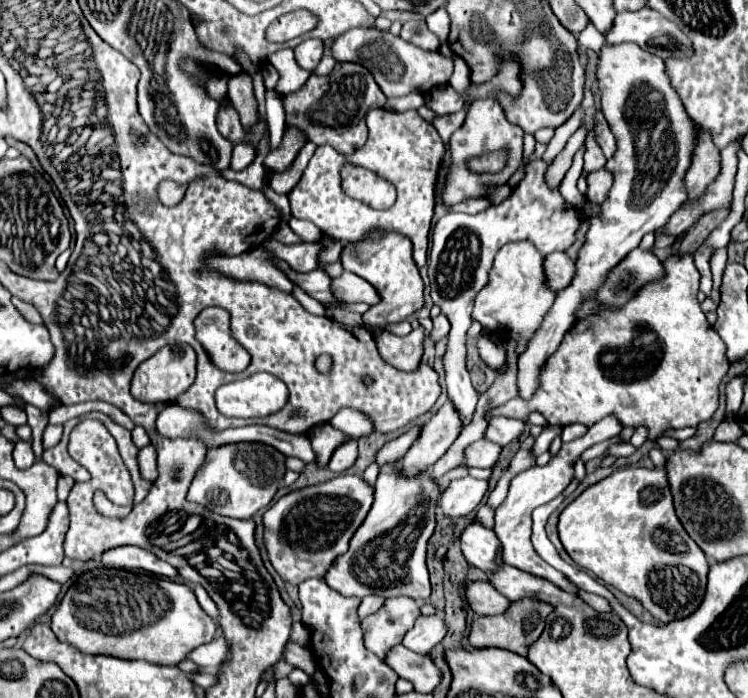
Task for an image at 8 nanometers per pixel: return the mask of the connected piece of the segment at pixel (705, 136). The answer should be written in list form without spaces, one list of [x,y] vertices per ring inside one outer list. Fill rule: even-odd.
[[[699,127],[691,167],[687,169],[683,179],[683,185],[687,191],[685,203],[697,201],[699,197],[703,197],[707,187],[717,179],[719,173],[721,173],[721,153],[713,143],[713,135],[707,129]]]

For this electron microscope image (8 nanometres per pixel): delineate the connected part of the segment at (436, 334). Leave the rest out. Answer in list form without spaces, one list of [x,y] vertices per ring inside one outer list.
[[[439,315],[439,317],[435,317],[433,319],[433,329],[431,329],[431,333],[427,335],[433,343],[437,343],[437,341],[441,341],[443,337],[447,337],[447,333],[449,333],[449,321],[445,319],[445,315]]]

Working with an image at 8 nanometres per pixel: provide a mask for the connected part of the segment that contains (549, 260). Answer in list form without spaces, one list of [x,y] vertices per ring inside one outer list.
[[[551,253],[545,257],[545,287],[551,291],[565,289],[575,275],[575,265],[565,253]]]

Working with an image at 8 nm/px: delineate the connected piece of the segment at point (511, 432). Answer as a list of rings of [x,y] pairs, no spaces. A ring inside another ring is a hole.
[[[491,417],[485,429],[485,439],[497,443],[497,445],[507,445],[513,439],[517,439],[523,431],[525,423],[519,419],[509,419],[509,417]]]

